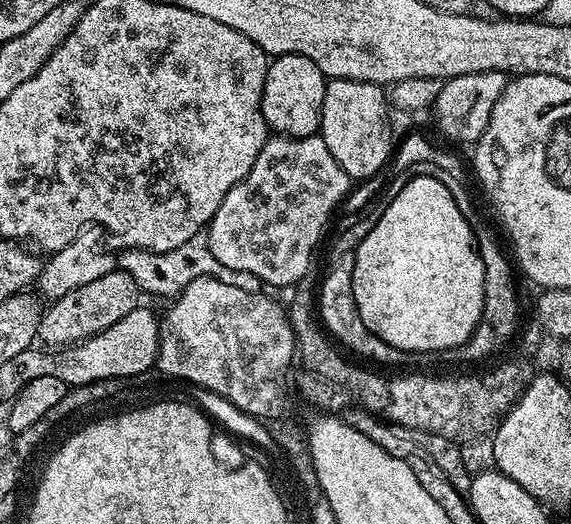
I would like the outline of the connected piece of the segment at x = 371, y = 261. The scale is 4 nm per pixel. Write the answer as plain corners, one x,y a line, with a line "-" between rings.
431,176
414,177
413,180
407,182
403,190
399,191
399,194
384,210
383,216
379,218
375,228
363,238
361,244
353,252
355,306
359,310
365,325
371,328
376,336
383,338
383,342
397,345
397,349
406,354
412,354
412,352
432,354
445,348
460,346
463,338
468,337
471,330
476,327
480,321
480,314
484,304
484,268
483,262
480,260
480,254
475,247
475,228
469,225
469,218
467,213
456,204
451,190
443,182

